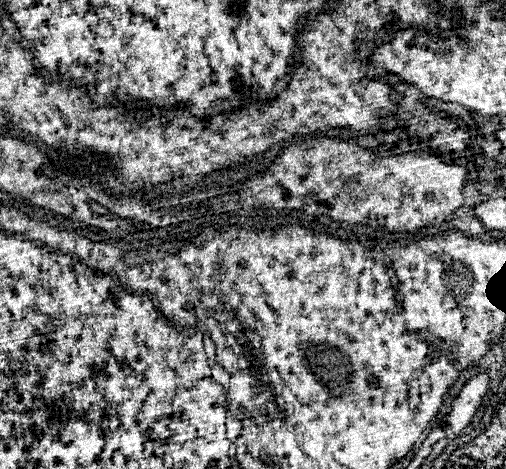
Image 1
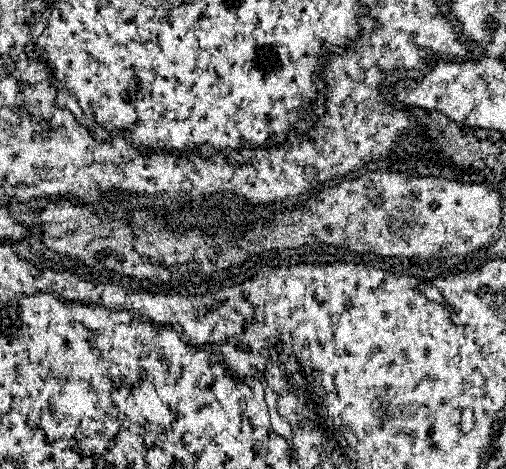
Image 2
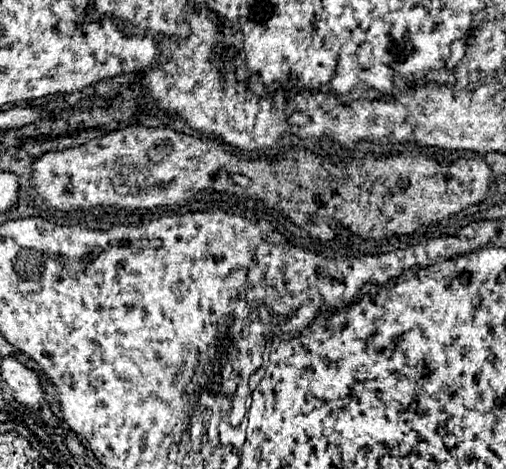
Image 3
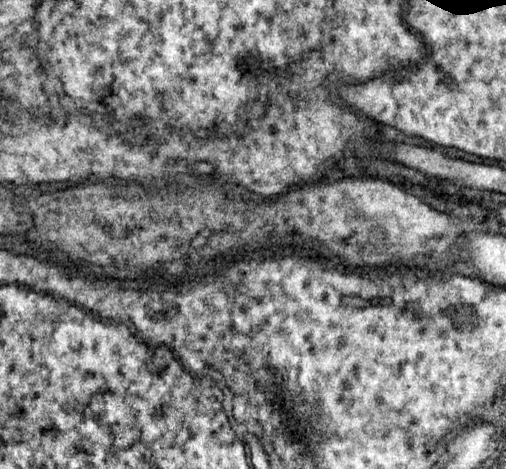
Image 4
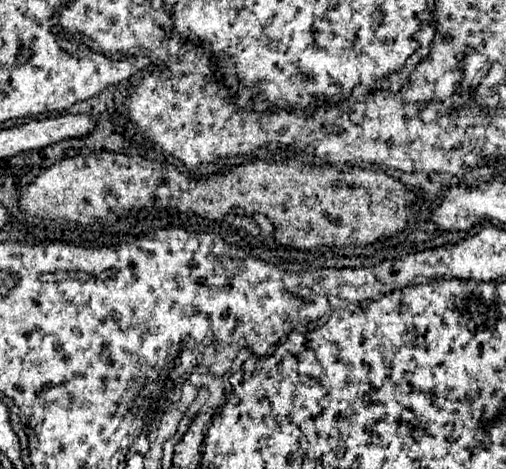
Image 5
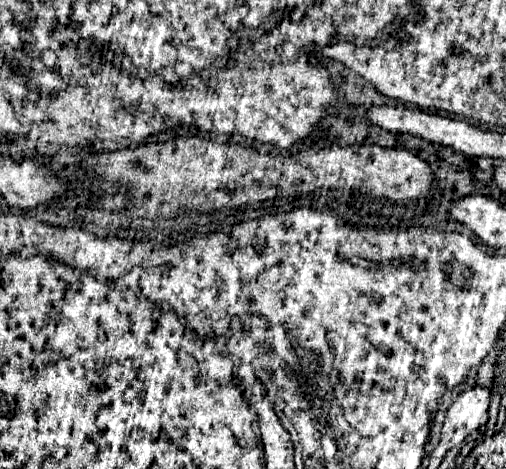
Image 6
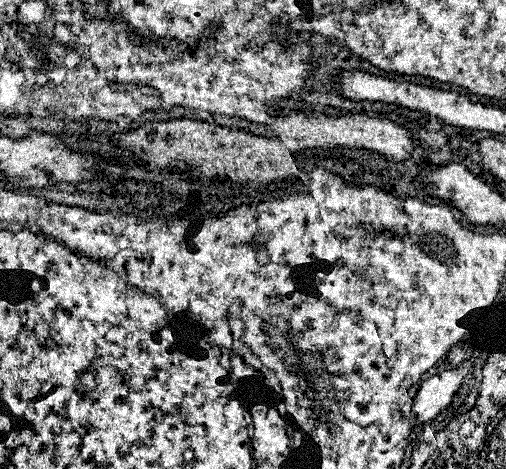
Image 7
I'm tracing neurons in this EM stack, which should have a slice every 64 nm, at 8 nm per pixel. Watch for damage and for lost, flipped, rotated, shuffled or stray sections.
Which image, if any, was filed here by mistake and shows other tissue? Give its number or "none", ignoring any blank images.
none

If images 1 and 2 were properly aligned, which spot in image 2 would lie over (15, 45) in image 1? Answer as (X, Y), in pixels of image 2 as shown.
(57, 111)

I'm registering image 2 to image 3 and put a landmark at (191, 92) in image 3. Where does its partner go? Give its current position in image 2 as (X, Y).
(343, 132)

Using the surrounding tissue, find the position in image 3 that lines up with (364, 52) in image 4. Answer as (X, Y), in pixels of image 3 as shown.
(156, 4)

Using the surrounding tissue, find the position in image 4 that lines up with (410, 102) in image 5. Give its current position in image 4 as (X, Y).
(60, 110)

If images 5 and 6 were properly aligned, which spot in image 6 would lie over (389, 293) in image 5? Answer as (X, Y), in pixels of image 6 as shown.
(78, 271)

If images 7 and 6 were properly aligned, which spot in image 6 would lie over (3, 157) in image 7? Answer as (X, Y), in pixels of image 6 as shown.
(10, 181)

